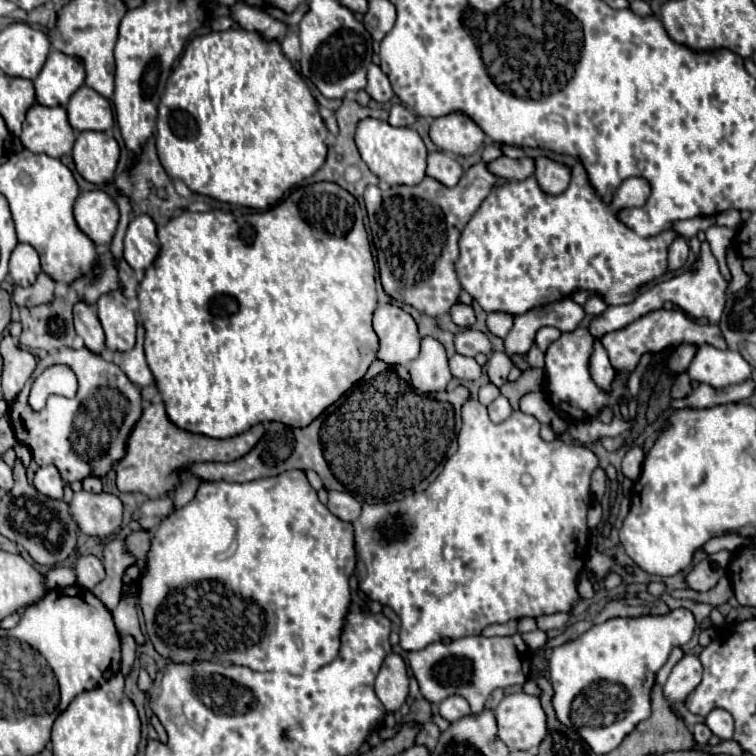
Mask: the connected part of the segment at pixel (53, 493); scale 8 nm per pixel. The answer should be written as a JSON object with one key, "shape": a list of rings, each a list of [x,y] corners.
{"shape":[[[40,466],[36,470],[34,476],[34,486],[40,494],[48,496],[48,498],[62,498],[64,496],[64,480],[60,476],[60,472],[56,472],[56,468],[50,466]]]}

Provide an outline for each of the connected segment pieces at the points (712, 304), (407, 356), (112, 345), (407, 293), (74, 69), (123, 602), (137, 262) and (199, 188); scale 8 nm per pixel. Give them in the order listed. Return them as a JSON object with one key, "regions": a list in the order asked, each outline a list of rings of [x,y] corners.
{"regions":[[[[704,242],[704,244],[702,244],[700,260],[694,262],[692,270],[656,282],[654,286],[650,286],[648,290],[644,290],[642,294],[638,294],[636,300],[630,302],[630,304],[608,306],[608,310],[606,310],[600,318],[594,318],[594,320],[590,322],[590,332],[598,338],[598,336],[602,336],[602,334],[606,334],[606,332],[624,328],[624,326],[628,326],[630,322],[638,320],[640,316],[644,316],[644,314],[648,314],[648,312],[652,312],[652,310],[656,310],[656,308],[662,308],[662,304],[664,304],[666,300],[670,300],[670,302],[674,302],[676,306],[680,306],[680,308],[682,308],[688,316],[692,316],[692,318],[708,318],[710,324],[718,324],[718,320],[720,320],[720,316],[722,316],[722,310],[724,310],[726,286],[728,286],[728,282],[722,278],[722,274],[720,274],[720,270],[718,270],[716,258],[710,254],[708,242]]],[[[380,304],[374,312],[374,332],[380,340],[378,360],[408,366],[420,350],[416,322],[402,308]]],[[[120,290],[102,294],[96,302],[96,312],[106,334],[106,348],[112,352],[132,350],[136,344],[136,314],[128,308],[128,300]]],[[[486,146],[482,162],[472,166],[454,188],[444,188],[428,176],[416,186],[392,186],[390,190],[366,186],[364,204],[368,210],[372,242],[376,246],[380,280],[390,298],[410,304],[420,314],[432,318],[448,314],[452,304],[460,302],[458,296],[462,286],[456,272],[458,236],[478,204],[490,194],[490,190],[472,190],[472,184],[482,188],[494,186],[496,176],[486,170],[486,162],[500,156],[500,146]]],[[[54,52],[34,80],[36,102],[42,106],[66,106],[68,98],[84,84],[84,66],[78,58]]],[[[128,566],[122,576],[120,604],[112,610],[112,616],[120,636],[130,634],[138,644],[144,644],[146,638],[138,628],[138,616],[136,616],[136,582],[138,582],[138,566]]],[[[148,214],[136,216],[124,238],[124,260],[134,270],[146,270],[158,256],[160,242],[156,238],[156,224]]],[[[242,28],[236,30],[226,30],[226,32],[208,32],[204,36],[196,36],[194,40],[188,42],[182,58],[178,60],[178,66],[172,70],[172,76],[168,78],[166,92],[160,100],[158,106],[158,136],[156,136],[156,148],[158,148],[158,158],[166,170],[166,174],[172,180],[182,180],[192,192],[216,198],[220,202],[228,204],[238,204],[254,210],[266,210],[270,206],[276,206],[284,194],[302,182],[304,178],[312,176],[326,160],[326,138],[328,130],[324,126],[324,120],[318,116],[318,104],[310,92],[310,88],[304,84],[304,80],[298,76],[298,72],[292,68],[290,60],[282,54],[278,42],[264,42],[256,32],[246,32]]]]}

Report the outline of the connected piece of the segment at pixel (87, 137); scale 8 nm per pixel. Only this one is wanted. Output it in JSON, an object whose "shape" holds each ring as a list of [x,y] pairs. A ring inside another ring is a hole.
{"shape":[[[80,132],[72,158],[80,176],[92,184],[104,184],[114,176],[120,146],[106,132]]]}

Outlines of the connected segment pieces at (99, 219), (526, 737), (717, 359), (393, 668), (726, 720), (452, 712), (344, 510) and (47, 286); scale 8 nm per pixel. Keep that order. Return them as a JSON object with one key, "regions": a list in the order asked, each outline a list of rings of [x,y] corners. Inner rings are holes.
{"regions":[[[[102,190],[82,192],[74,204],[78,228],[96,244],[110,244],[118,226],[118,206]]],[[[524,692],[508,694],[496,706],[498,738],[510,750],[528,750],[540,744],[546,734],[546,714],[536,696]]],[[[700,346],[694,360],[688,366],[688,376],[696,382],[710,384],[714,388],[726,388],[748,380],[752,374],[750,364],[734,350],[718,350],[714,346]]],[[[388,654],[376,676],[376,696],[388,712],[400,710],[408,696],[408,674],[402,656]]],[[[716,708],[712,710],[708,716],[706,716],[706,726],[722,740],[730,740],[732,734],[734,734],[734,720],[732,720],[732,714],[722,710],[722,708]]],[[[450,696],[440,704],[440,716],[446,718],[448,722],[456,722],[456,720],[470,716],[470,714],[472,714],[472,710],[462,696]]],[[[328,492],[328,510],[340,520],[354,522],[360,516],[360,502],[346,492]]],[[[40,272],[38,280],[34,282],[34,286],[28,286],[28,288],[16,288],[12,298],[18,306],[36,306],[36,304],[50,304],[52,298],[54,298],[54,286],[56,282]]]]}

